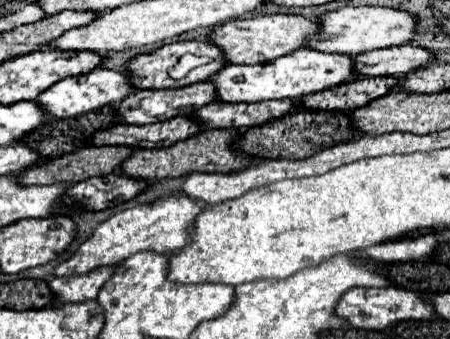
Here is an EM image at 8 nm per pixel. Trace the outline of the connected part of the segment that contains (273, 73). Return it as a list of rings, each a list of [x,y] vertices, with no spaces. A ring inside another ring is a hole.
[[[297,49],[295,53],[277,57],[275,61],[263,65],[227,65],[207,81],[215,85],[215,95],[219,101],[257,103],[267,99],[299,99],[303,95],[317,93],[353,79],[357,79],[357,75],[353,71],[353,59],[349,55],[331,55],[313,49]]]

